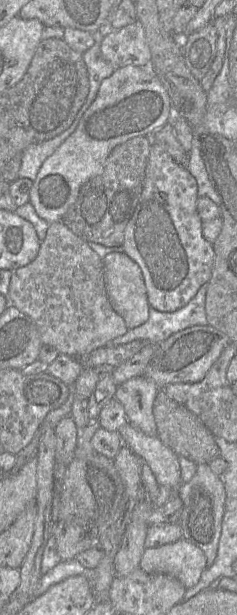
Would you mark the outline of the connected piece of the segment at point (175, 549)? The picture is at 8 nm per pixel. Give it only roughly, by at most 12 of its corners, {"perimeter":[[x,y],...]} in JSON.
{"perimeter":[[181,538],[146,548],[139,568],[190,589],[205,570],[199,547]]}

